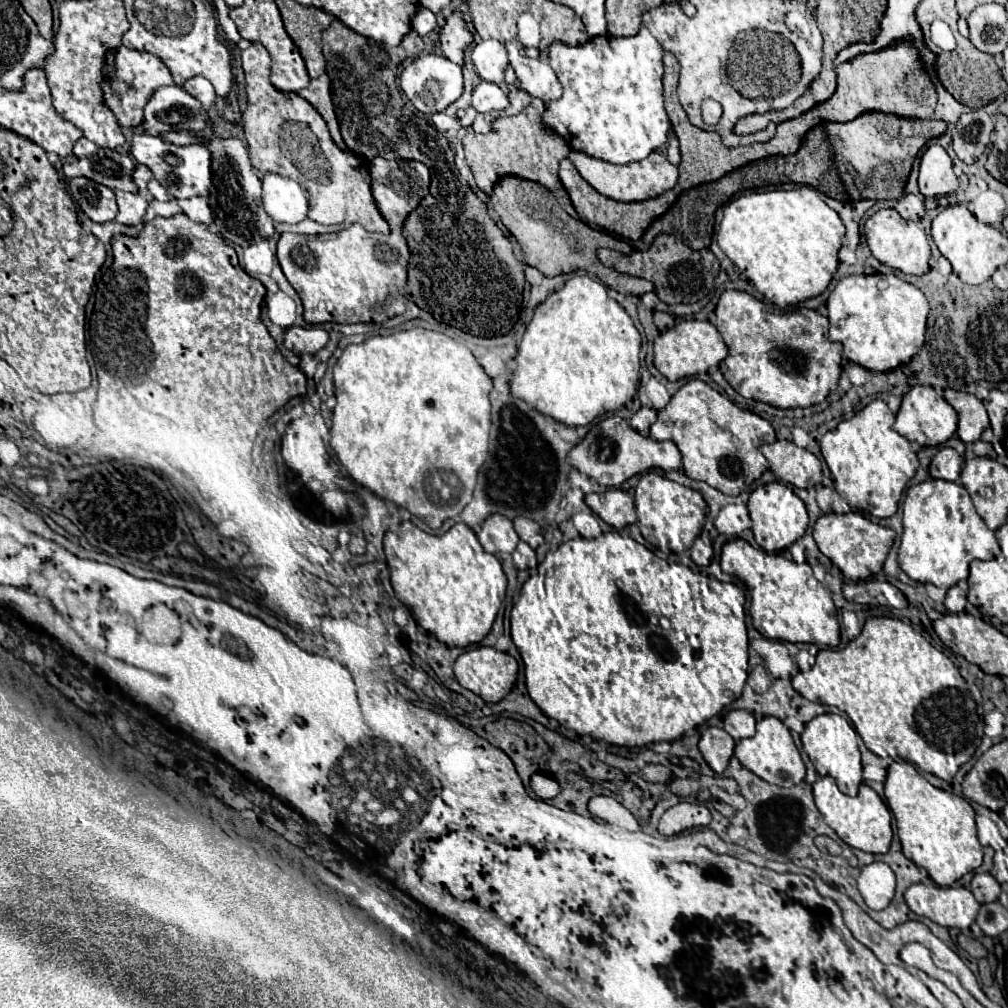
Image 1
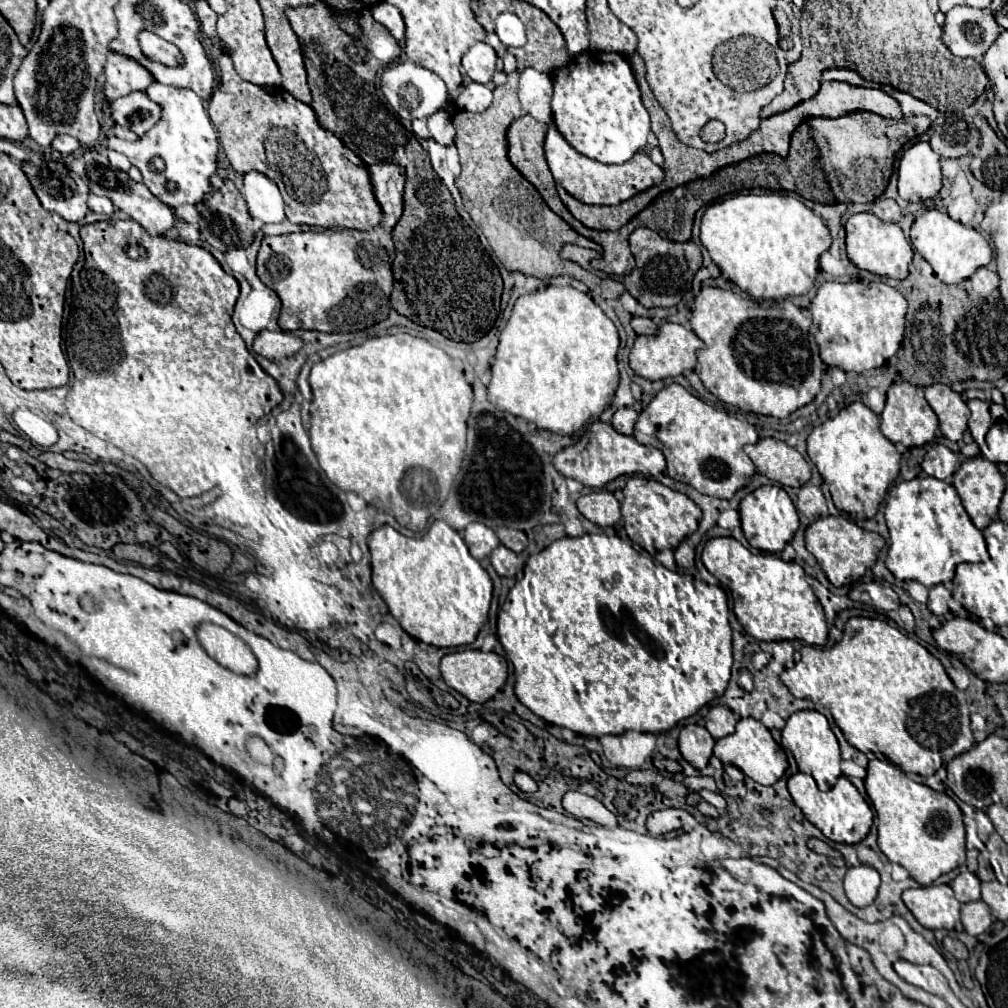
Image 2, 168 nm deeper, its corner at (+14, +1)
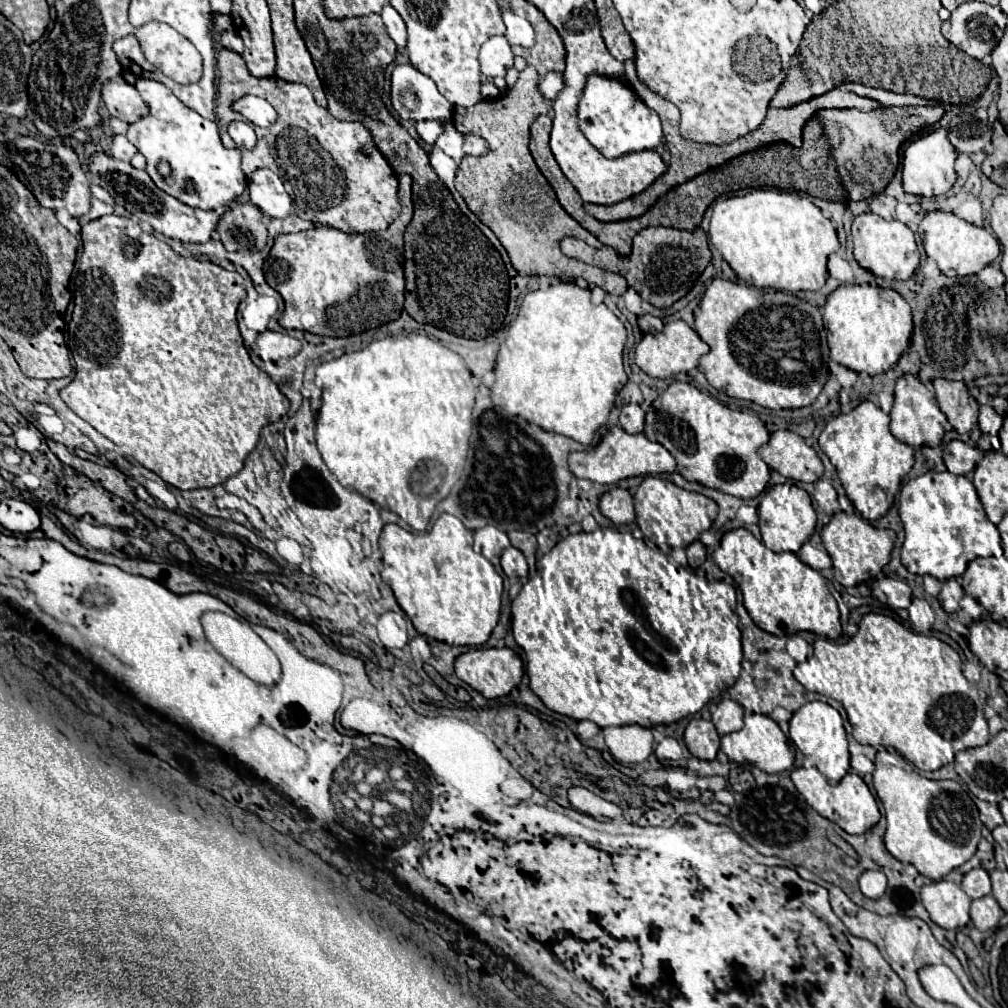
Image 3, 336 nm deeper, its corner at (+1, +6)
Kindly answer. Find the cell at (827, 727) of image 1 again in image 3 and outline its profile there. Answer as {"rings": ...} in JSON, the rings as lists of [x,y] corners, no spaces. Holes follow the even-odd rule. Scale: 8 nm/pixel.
{"rings":[[[823,701],[805,703],[801,709],[793,713],[789,723],[789,737],[797,745],[797,749],[813,761],[813,765],[829,779],[829,783],[837,785],[849,773],[849,749],[847,749],[847,733],[843,727],[843,719],[837,709]]]}

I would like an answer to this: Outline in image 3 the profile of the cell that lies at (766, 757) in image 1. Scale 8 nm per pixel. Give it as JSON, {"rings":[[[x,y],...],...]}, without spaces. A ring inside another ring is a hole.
{"rings":[[[747,713],[745,715],[745,725],[743,725],[741,731],[723,735],[721,737],[721,751],[731,761],[759,767],[765,773],[781,773],[781,771],[787,771],[787,769],[793,767],[793,761],[795,761],[795,751],[793,751],[789,739],[779,729],[779,725],[771,717],[759,715],[759,713]]]}

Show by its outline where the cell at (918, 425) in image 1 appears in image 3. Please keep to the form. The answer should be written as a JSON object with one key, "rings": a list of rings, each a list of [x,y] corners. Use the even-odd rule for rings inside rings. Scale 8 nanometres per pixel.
{"rings":[[[901,375],[897,379],[895,403],[891,409],[891,433],[899,441],[911,447],[919,447],[919,445],[937,447],[945,435],[945,425],[947,425],[947,417],[939,409],[935,393],[929,391],[915,375]]]}

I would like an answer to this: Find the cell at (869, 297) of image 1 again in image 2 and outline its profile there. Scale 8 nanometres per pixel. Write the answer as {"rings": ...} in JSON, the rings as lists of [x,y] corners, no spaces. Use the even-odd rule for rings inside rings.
{"rings":[[[824,282],[812,300],[812,334],[820,346],[820,358],[844,372],[866,372],[888,362],[904,338],[904,316],[908,302],[884,282]]]}

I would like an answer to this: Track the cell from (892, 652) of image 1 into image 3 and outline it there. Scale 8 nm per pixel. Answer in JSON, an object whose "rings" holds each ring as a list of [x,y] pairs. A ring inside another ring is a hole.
{"rings":[[[867,613],[859,623],[857,635],[845,643],[817,639],[813,643],[813,657],[799,663],[793,669],[793,675],[807,691],[843,703],[853,727],[853,737],[859,743],[893,747],[921,771],[935,771],[953,763],[957,751],[981,747],[989,741],[989,727],[983,717],[983,699],[979,689],[961,673],[957,651],[935,637],[925,637],[905,629],[893,617]]]}

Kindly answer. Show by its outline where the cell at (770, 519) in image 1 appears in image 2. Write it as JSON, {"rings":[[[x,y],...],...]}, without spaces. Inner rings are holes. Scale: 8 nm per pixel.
{"rings":[[[778,484],[760,486],[754,492],[750,492],[740,502],[740,518],[742,518],[744,536],[750,542],[750,546],[756,550],[762,550],[762,552],[772,552],[772,554],[780,554],[800,526],[798,512],[796,512],[790,496]]]}

